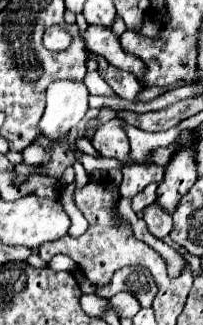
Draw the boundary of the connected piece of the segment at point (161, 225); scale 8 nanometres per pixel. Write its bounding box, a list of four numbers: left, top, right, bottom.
[143,201,173,239]

